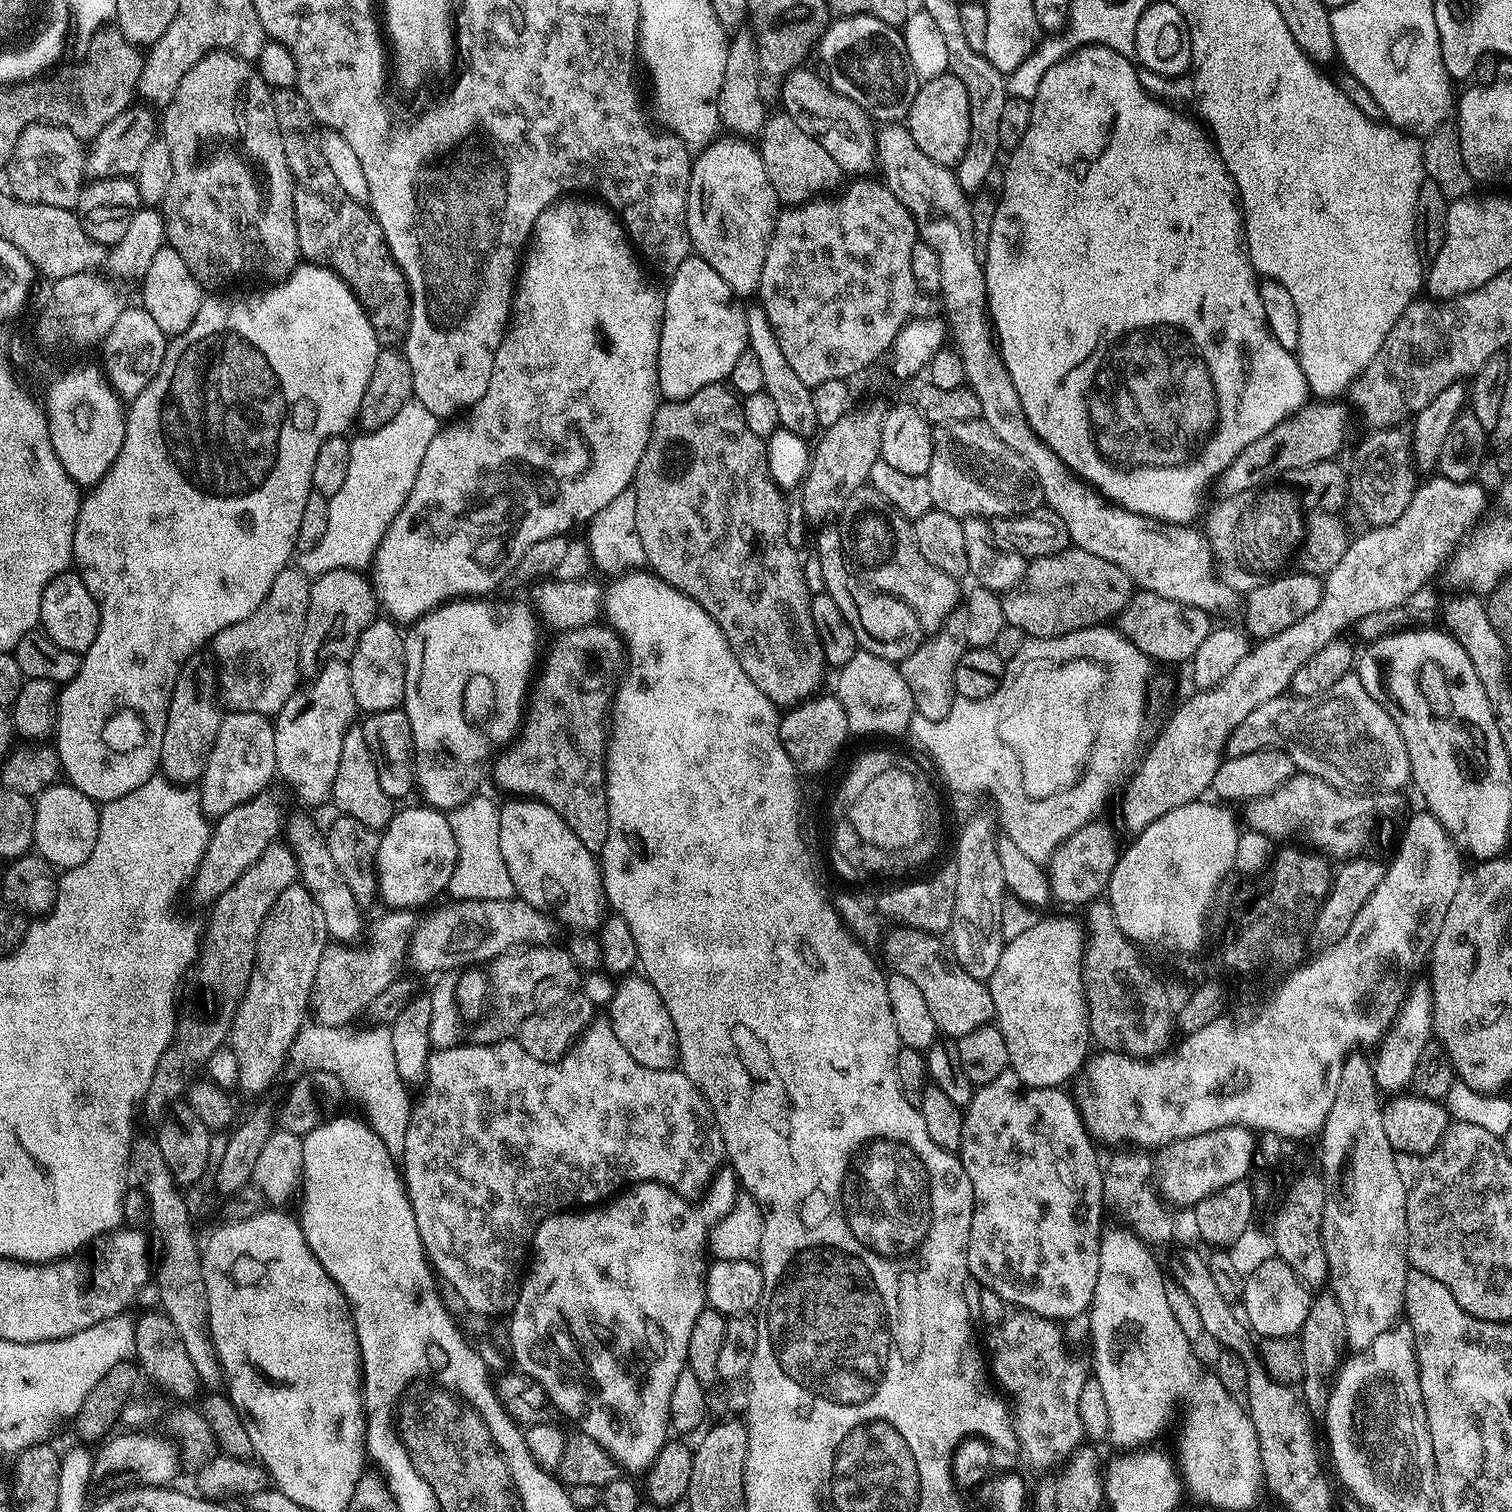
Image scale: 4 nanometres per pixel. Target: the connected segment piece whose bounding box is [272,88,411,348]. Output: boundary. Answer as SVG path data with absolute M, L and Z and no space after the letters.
M277 88L273 91L272 101L274 102L274 118L278 118L278 126L282 134L282 150L286 150L286 158L291 162L292 178L296 185L294 210L301 257L307 263L316 264L320 268L328 268L339 276L363 306L381 347L399 345L408 332L411 292L404 272L397 266L396 259L392 257L388 249L382 226L378 226L376 217L361 201L350 198L350 194L346 194L346 190L338 186L338 178L334 178L330 166L326 166L326 158L322 158L320 149L320 137L317 135L318 125L306 98L302 98L302 94L295 88Z

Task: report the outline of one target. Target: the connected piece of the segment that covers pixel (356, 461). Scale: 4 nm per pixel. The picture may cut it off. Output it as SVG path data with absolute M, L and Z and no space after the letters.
M409 402L386 426L351 437L346 482L342 482L338 494L327 497L326 534L322 534L318 546L298 556L298 567L305 576L315 578L343 568L364 570L371 565L390 522L394 522L410 490L414 490L418 466L422 466L426 446L430 446L437 430L438 417L430 414L426 406Z

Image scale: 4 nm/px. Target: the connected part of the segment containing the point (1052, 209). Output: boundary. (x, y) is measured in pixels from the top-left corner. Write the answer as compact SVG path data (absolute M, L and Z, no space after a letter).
M1085 43L1083 47L1077 52L1070 53L1069 56L1062 57L1061 60L1054 61L1041 74L1040 81L1036 84L1036 96L1031 97L1030 126L1026 130L1022 142L1018 142L1018 146L1007 157L1008 164L1006 163L1004 168L1004 188L999 193L1000 201L996 207L994 222L990 222L990 226L986 230L988 253L983 253L982 256L984 281L988 295L988 314L998 341L1000 357L1004 359L1004 365L1014 382L1014 388L1018 390L1018 398L1022 402L1024 413L1032 428L1040 435L1040 440L1046 442L1054 450L1054 454L1058 454L1066 462L1068 468L1071 468L1080 479L1087 480L1102 496L1109 498L1119 507L1129 508L1131 512L1151 516L1155 520L1162 520L1165 524L1188 524L1192 522L1196 516L1196 511L1200 508L1200 494L1204 487L1207 484L1209 487L1217 476L1225 472L1230 466L1230 462L1234 458L1238 458L1241 450L1250 446L1250 442L1254 442L1254 438L1262 438L1262 434L1274 430L1274 426L1278 426L1278 422L1282 422L1288 416L1293 416L1299 408L1304 407L1310 396L1308 383L1300 369L1299 359L1293 353L1286 351L1273 338L1268 329L1266 310L1262 310L1258 273L1252 269L1252 263L1248 260L1244 242L1244 217L1236 183L1234 178L1230 178L1224 160L1220 156L1220 151L1217 150L1211 135L1195 119L1192 121L1190 117L1175 112L1171 108L1171 106L1173 107L1171 103L1165 102L1153 93L1146 91L1142 82L1138 82L1136 65L1131 64L1125 56L1118 54L1104 44Z

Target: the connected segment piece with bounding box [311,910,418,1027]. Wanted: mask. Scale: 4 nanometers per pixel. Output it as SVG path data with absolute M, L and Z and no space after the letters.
M384 910L384 913L381 914L380 917L377 918L376 921L373 922L372 925L367 925L366 928L366 936L368 932L368 941L365 942L361 948L352 948L356 946L349 946L347 943L344 942L336 942L333 943L331 946L328 946L324 953L321 956L321 961L318 962L316 980L312 986L312 993L311 993L311 1003L315 1005L320 1004L316 1008L316 1015L314 1015L314 1020L319 1026L330 1026L330 1027L342 1027L351 1025L353 1022L352 1019L355 1018L356 1015L360 1016L362 1013L365 1013L366 1008L370 1006L370 1002L373 1002L374 998L378 996L385 990L386 986L390 986L392 980L396 979L398 976L398 971L396 971L396 967L399 966L401 963L402 965L405 963L406 957L408 955L408 943L412 940L412 931L415 930L416 925L418 923L418 916L415 911L412 910Z

